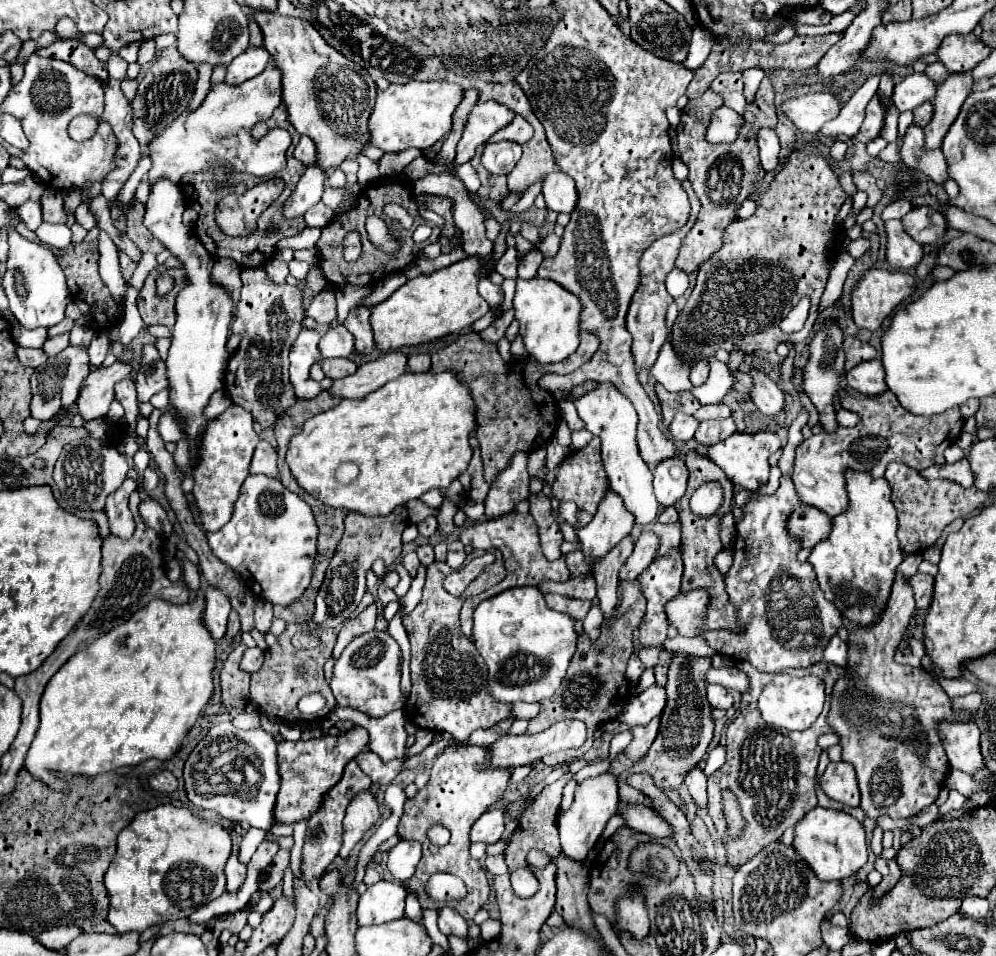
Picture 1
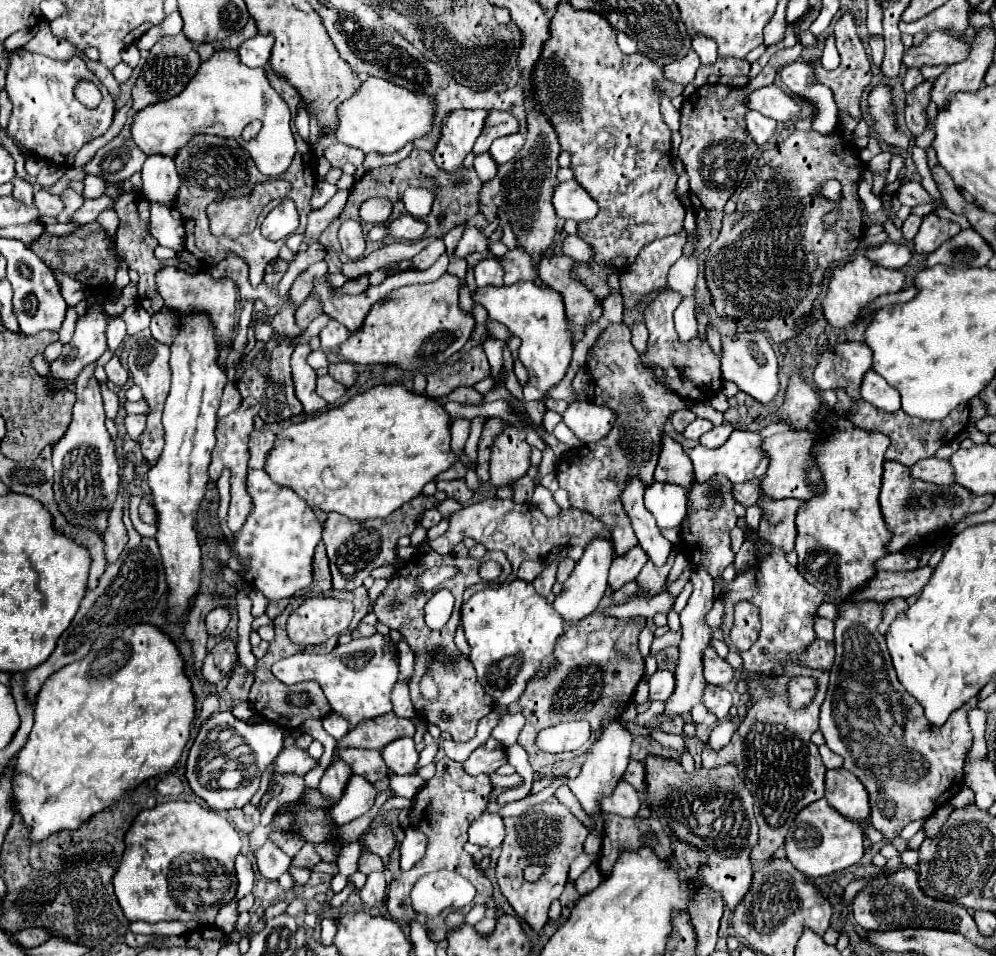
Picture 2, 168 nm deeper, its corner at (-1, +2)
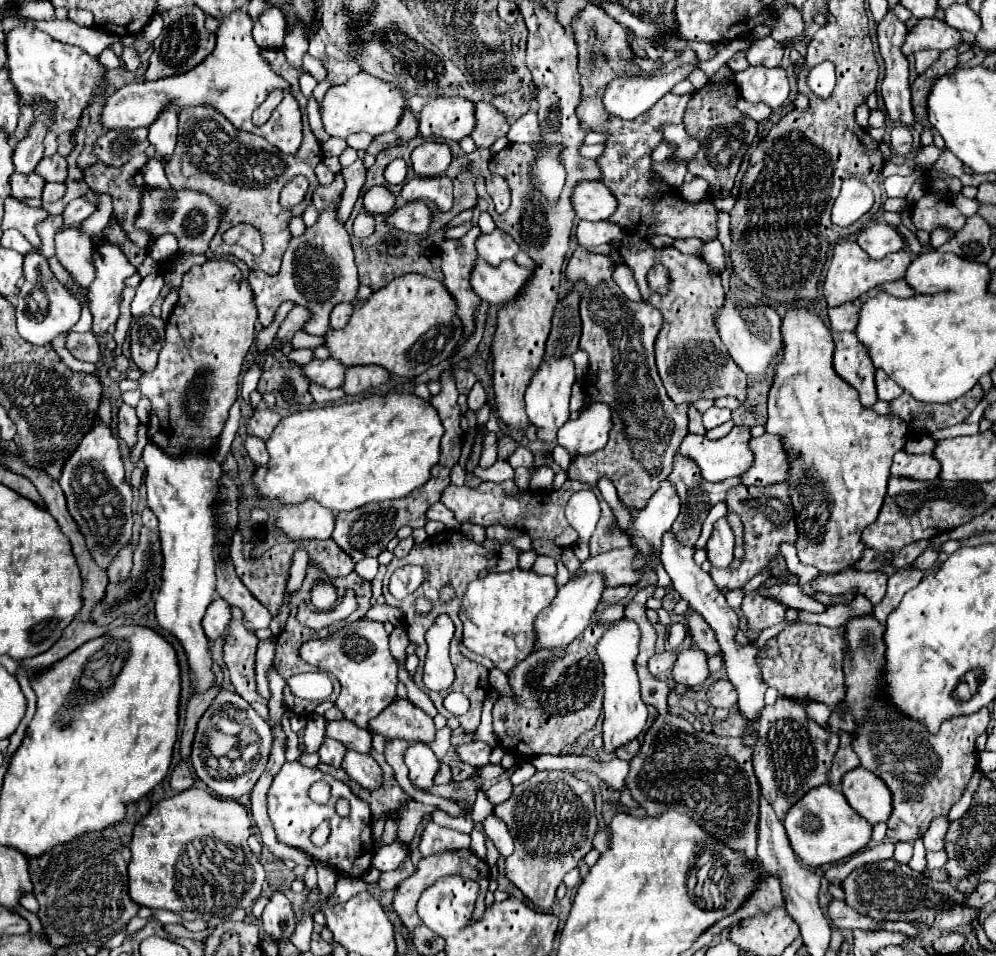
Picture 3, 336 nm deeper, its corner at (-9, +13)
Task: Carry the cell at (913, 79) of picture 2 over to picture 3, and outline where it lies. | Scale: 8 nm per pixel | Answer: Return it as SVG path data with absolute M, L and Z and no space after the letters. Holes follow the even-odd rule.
M919 50L919 52L915 52L915 68L917 68L917 74L925 72L937 58L939 58L939 52L935 52L935 50Z

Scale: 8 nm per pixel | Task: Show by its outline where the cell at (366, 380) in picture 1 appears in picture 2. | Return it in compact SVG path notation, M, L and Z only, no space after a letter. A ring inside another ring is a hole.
M325 375L325 377L319 377L319 379L317 379L317 393L319 393L327 403L333 405L335 401L339 401L339 399L347 393L347 387L341 385L341 383L337 383L337 381L333 381L331 375Z

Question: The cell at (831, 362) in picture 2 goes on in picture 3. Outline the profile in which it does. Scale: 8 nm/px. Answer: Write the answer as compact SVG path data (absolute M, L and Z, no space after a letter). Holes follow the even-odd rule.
M833 332L835 338L835 372L859 392L863 406L873 406L877 402L875 390L875 368L867 350L859 344L853 332Z

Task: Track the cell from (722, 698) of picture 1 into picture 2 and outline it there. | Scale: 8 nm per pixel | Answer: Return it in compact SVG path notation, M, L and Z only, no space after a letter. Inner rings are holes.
M707 685L705 687L705 695L703 695L703 703L707 705L709 711L713 711L717 715L719 721L723 721L725 717L729 717L729 709L733 705L733 697L725 687Z

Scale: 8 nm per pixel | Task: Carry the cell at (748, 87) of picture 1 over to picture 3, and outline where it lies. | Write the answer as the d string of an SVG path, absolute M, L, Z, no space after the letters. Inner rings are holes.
M771 36L755 40L747 50L747 58L749 58L751 66L761 64L761 66L773 68L773 66L779 66L781 56L783 56L783 46L779 42L775 42Z

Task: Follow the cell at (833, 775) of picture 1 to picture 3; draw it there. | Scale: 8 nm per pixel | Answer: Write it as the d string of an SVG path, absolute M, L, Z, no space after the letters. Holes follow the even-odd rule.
M865 768L847 772L841 780L841 792L855 812L859 812L869 824L887 822L891 816L891 792L879 776Z

